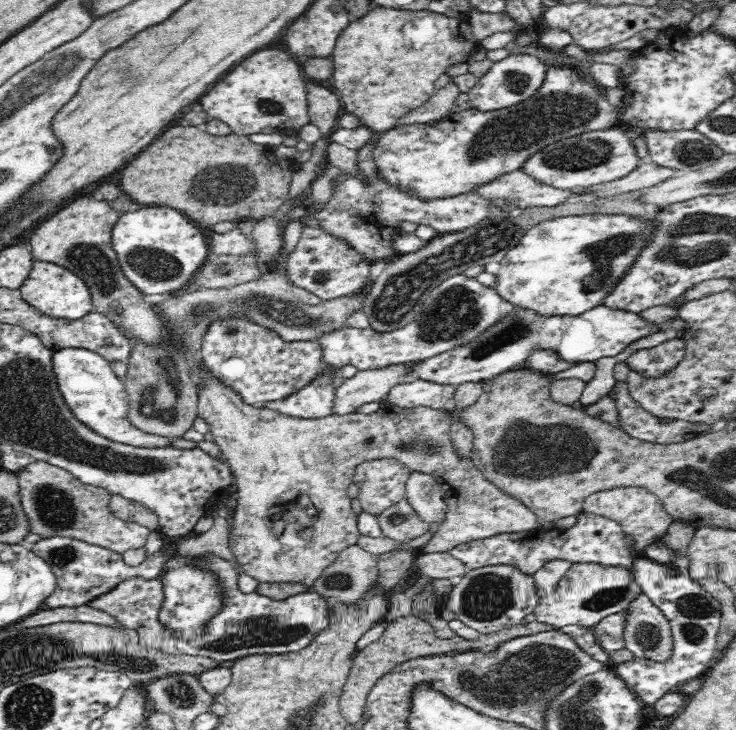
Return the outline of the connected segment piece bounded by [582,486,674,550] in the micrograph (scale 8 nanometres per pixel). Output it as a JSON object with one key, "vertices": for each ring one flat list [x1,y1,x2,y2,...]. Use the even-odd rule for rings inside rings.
{"vertices":[[620,486,618,488,610,488,610,490,590,493,584,499,582,510,605,516,617,522,626,535,635,539,635,543,631,547,635,548,635,550,642,550,645,546,662,540,674,521,672,515,664,509,662,501,656,494,648,489,637,487]]}

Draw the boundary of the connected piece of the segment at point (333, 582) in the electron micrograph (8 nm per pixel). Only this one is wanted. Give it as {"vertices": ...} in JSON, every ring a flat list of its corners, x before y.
{"vertices":[[354,544,340,551,338,558,322,571,310,590,328,600,352,605,370,589,378,592,379,586,375,582,378,572,375,555]]}

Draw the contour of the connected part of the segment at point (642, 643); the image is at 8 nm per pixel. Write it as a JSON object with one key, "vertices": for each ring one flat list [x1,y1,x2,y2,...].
{"vertices":[[644,594,626,608,624,646,638,658,666,662,672,656,672,631,664,613]]}

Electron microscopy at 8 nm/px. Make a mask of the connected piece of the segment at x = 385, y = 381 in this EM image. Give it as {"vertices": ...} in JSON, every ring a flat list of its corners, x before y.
{"vertices":[[417,362,382,366,372,370,360,370,351,378,344,379,336,389,333,414,350,414,360,406,380,402,394,385,408,382,409,368]]}

